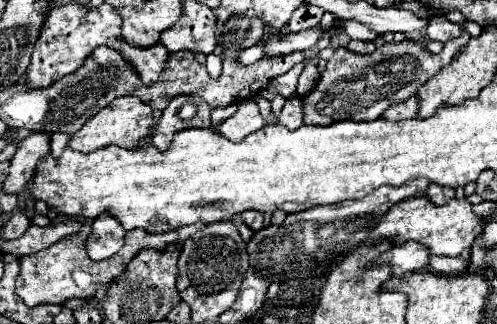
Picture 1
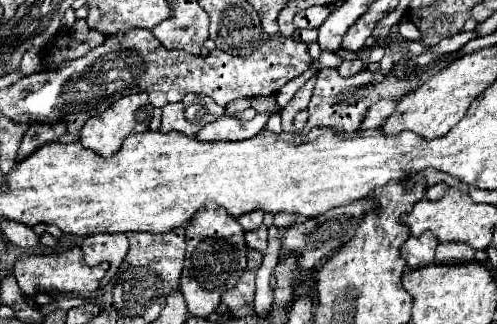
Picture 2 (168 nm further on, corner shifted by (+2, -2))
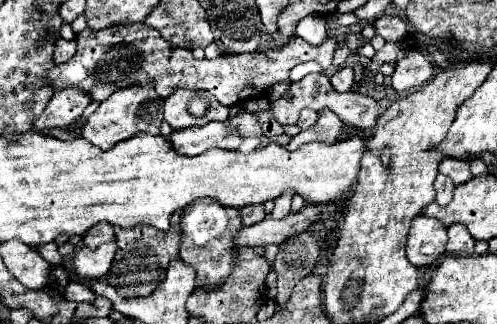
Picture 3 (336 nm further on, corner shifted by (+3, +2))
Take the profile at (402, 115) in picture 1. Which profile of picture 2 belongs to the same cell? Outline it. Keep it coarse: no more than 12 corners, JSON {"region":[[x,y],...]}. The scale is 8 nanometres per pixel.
{"region":[[379,100],[367,108],[361,130],[381,128],[393,114],[393,100]]}

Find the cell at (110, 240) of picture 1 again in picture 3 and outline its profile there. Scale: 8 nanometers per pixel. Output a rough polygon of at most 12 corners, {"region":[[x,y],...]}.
{"region":[[108,222],[92,226],[84,236],[88,248],[98,248],[116,240],[114,226]]}

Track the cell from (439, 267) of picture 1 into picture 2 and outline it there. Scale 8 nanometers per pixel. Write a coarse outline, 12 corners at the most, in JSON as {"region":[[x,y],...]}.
{"region":[[439,244],[435,262],[471,262],[467,244]]}

